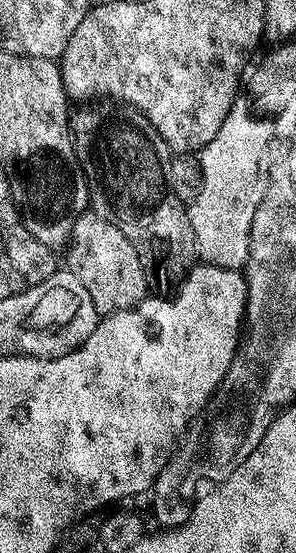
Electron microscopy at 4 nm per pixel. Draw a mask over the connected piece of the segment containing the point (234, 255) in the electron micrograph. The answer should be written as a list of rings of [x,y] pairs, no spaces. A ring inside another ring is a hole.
[[[238,97],[219,133],[201,148],[201,188],[187,210],[197,254],[204,262],[234,269],[244,268],[249,262],[253,222],[265,200],[267,183],[263,178],[263,164],[270,154],[272,142],[273,123],[255,113],[249,103],[244,103],[244,98]]]

